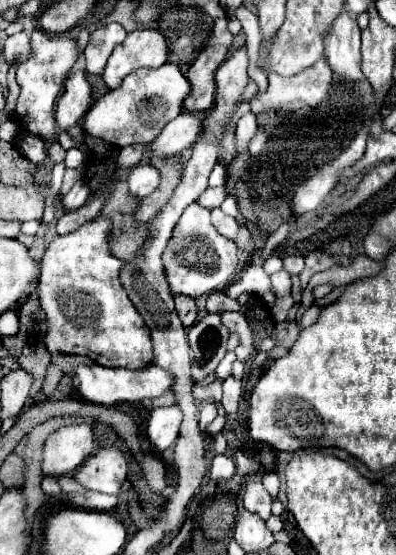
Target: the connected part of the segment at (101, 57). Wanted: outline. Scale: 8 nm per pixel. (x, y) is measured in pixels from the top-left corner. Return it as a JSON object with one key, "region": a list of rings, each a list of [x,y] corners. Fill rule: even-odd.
{"region":[[[109,23],[105,27],[97,27],[95,31],[91,31],[89,43],[83,51],[87,59],[87,73],[101,75],[105,71],[109,55],[125,37],[127,37],[127,31],[119,23]]]}

